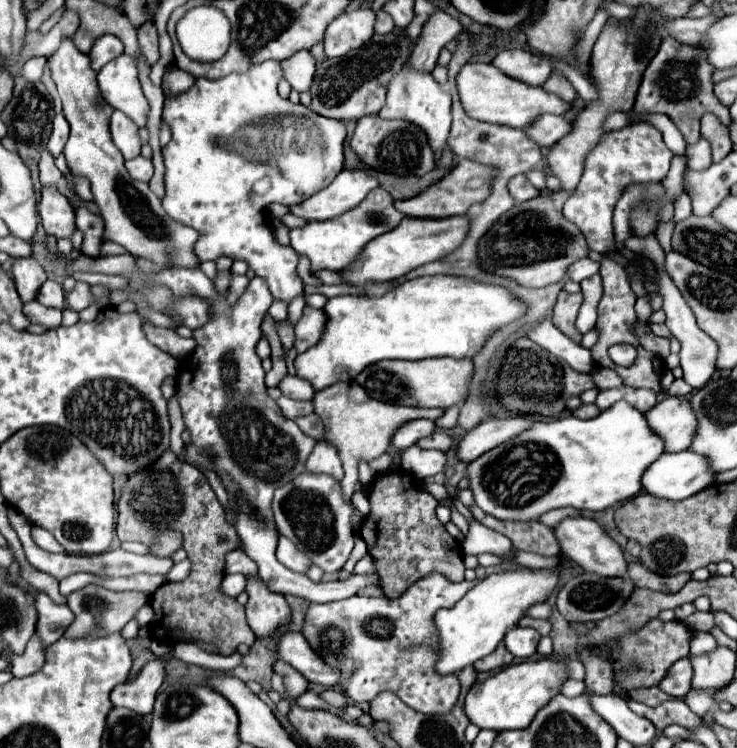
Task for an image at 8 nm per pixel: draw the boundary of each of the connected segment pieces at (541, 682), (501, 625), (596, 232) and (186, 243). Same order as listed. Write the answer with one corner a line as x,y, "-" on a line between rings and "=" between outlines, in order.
554,658
524,660
520,664
502,668
498,674
488,676
484,682
476,682
466,696
464,710
470,722
476,724
478,728
492,728
496,732
526,728
534,720
536,712
560,692
566,680
568,680
568,668
564,660
=
558,566
540,570
516,568
478,580
478,584
470,588
456,606
440,610
434,618
440,632
440,658
436,670
440,674
458,674
462,668
472,666
476,660
488,656
500,644
504,634
518,626
520,618
530,606
548,600
548,596
556,590
558,580
=
628,124
620,130
606,132
594,150
584,160
584,172
564,204
564,216
574,222
588,244
596,252
616,252
616,240
612,232
612,212
622,196
622,190
632,182
660,182
670,170
674,154
662,140
662,134
652,124
=
64,40
60,44
60,50
50,56
50,68
58,94
62,98
64,116
70,124
70,138
64,148
68,172
72,176
90,180
94,202
106,222
104,236
124,246
130,254
144,256
168,268
198,266
200,262
192,252
192,246
198,240
198,232
190,232
190,228
174,222
162,210
160,198
150,190
150,186
146,182
130,178
124,166
124,158
110,138
108,124
114,108
100,94
96,72
90,68
90,56
82,54
72,40

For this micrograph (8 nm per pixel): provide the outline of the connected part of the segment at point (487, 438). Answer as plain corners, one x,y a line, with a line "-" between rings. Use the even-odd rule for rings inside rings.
510,416
510,418
490,418
478,424
474,430
466,432
462,442
458,444
458,456
464,462
472,462
482,456
482,452
508,442
510,438
522,434
534,424
530,416

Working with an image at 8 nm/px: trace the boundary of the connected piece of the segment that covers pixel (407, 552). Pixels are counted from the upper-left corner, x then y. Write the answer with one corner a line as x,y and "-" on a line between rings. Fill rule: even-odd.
390,470
378,474
368,490
370,514
360,526
360,536
368,544
368,554
382,578
382,590
390,600
402,596
416,580
430,572
440,572
452,582
464,580
462,546
436,518
438,500
422,490
412,474

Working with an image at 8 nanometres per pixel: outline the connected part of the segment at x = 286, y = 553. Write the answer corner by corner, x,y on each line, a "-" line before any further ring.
280,536
280,542
278,542
278,550
276,550
276,558
290,570
294,572
306,572
310,568
310,560
306,558
306,554
302,554
294,542
290,542
286,536

